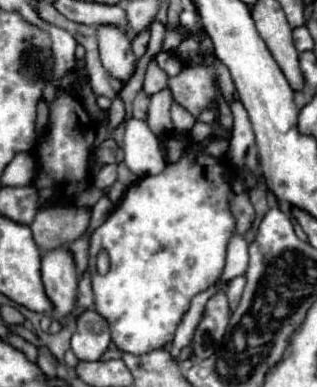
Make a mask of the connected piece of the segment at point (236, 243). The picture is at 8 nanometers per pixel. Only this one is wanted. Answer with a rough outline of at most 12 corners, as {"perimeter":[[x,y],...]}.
{"perimeter":[[237,233],[227,247],[226,270],[220,280],[246,272],[248,242]]}

